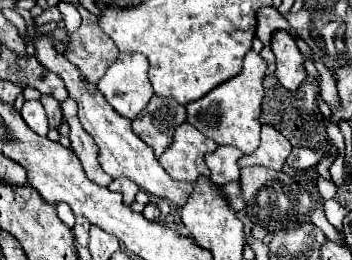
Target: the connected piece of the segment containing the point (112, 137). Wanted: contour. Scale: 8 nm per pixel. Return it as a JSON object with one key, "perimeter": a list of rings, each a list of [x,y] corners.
{"perimeter":[[[56,29],[54,31],[54,39],[50,37],[44,37],[40,35],[38,39],[32,39],[32,43],[36,45],[36,55],[38,55],[38,61],[48,67],[50,71],[54,71],[56,75],[62,77],[62,81],[66,83],[66,89],[68,89],[68,95],[78,103],[78,119],[84,127],[86,133],[92,135],[92,139],[96,141],[98,149],[100,149],[100,155],[98,155],[98,161],[102,165],[102,169],[110,175],[110,177],[128,177],[132,179],[142,191],[154,195],[154,197],[160,197],[160,199],[168,199],[172,205],[176,207],[182,207],[186,205],[186,199],[190,197],[190,191],[194,189],[194,183],[186,183],[186,181],[174,181],[158,163],[154,151],[150,145],[146,145],[130,127],[130,119],[118,115],[104,99],[104,95],[94,87],[90,85],[82,75],[80,71],[70,65],[70,61],[64,59],[64,55],[58,55],[54,51],[54,41],[56,39],[64,39],[66,33],[64,29]]]}

